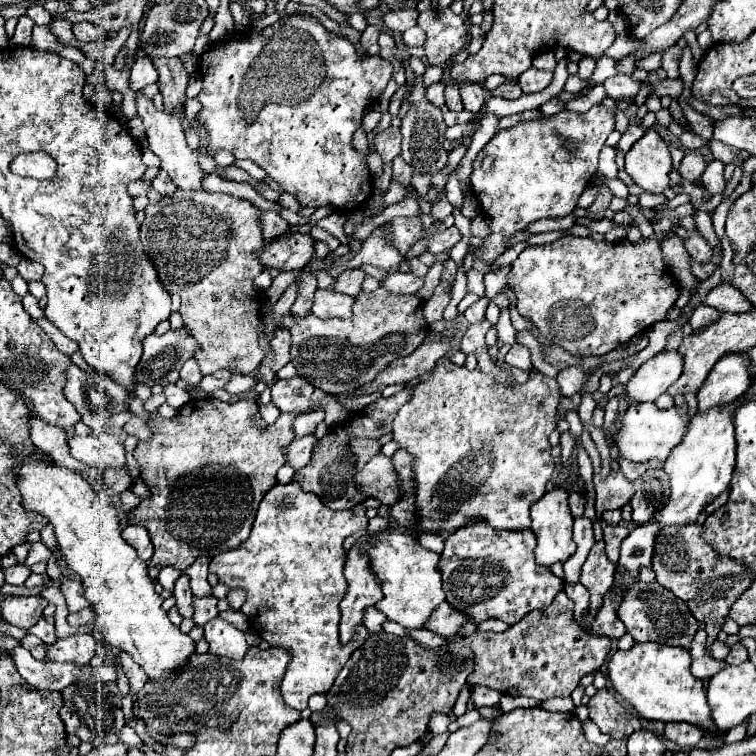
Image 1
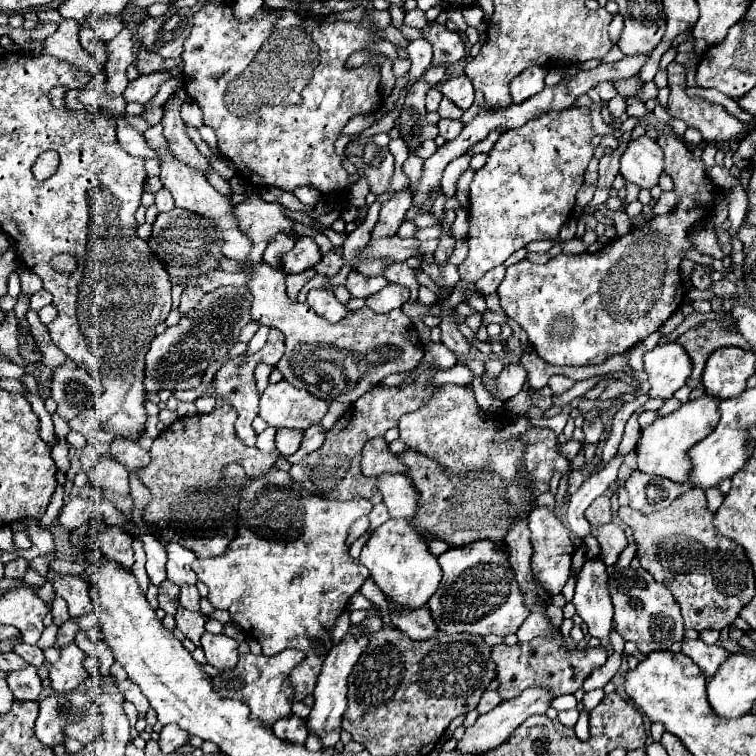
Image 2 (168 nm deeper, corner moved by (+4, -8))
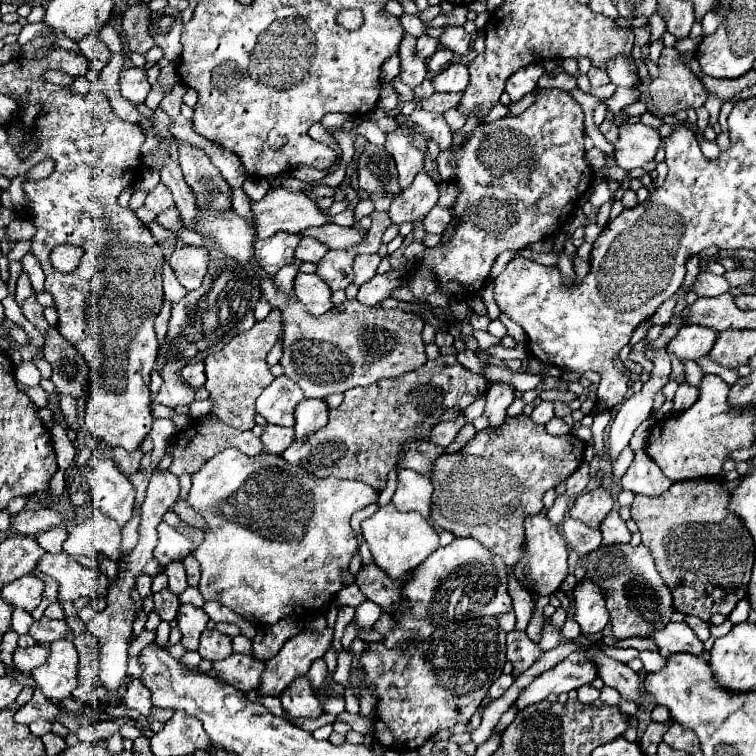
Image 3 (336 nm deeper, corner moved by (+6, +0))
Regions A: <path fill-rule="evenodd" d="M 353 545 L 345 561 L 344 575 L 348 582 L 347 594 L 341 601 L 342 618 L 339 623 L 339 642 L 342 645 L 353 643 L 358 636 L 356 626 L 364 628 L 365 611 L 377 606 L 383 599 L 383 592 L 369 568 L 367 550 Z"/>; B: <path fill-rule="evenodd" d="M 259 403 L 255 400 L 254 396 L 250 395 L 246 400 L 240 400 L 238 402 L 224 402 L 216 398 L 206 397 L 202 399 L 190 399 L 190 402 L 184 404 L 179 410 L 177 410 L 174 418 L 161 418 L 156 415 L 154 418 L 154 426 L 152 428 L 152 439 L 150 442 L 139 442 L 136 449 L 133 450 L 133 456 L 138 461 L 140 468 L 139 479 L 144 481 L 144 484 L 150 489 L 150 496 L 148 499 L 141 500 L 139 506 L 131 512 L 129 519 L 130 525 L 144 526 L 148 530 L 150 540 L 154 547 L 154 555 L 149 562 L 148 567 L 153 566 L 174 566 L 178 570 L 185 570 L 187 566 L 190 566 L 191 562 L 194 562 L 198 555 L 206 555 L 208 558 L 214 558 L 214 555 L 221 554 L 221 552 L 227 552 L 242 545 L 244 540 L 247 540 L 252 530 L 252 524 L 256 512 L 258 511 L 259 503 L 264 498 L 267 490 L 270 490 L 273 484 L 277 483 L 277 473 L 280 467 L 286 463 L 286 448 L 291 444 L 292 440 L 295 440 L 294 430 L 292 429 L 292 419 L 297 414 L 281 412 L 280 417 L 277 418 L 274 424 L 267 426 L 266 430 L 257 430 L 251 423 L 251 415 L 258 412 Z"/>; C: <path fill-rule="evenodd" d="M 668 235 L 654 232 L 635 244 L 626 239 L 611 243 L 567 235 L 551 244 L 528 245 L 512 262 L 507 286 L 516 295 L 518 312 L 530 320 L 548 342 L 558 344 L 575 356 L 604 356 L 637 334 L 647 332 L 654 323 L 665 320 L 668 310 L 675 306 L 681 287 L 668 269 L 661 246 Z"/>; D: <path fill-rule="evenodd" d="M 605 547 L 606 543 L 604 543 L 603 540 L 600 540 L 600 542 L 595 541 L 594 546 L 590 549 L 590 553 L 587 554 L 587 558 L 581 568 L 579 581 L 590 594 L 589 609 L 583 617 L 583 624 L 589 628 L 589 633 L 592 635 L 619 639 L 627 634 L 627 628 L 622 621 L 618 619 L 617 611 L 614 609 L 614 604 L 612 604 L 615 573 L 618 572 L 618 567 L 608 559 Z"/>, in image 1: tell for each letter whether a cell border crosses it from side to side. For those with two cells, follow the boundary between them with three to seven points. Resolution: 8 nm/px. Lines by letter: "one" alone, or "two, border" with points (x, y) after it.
A: one
B: one
C: one
D: two, border (611, 592), (604, 598), (592, 620), (586, 614)

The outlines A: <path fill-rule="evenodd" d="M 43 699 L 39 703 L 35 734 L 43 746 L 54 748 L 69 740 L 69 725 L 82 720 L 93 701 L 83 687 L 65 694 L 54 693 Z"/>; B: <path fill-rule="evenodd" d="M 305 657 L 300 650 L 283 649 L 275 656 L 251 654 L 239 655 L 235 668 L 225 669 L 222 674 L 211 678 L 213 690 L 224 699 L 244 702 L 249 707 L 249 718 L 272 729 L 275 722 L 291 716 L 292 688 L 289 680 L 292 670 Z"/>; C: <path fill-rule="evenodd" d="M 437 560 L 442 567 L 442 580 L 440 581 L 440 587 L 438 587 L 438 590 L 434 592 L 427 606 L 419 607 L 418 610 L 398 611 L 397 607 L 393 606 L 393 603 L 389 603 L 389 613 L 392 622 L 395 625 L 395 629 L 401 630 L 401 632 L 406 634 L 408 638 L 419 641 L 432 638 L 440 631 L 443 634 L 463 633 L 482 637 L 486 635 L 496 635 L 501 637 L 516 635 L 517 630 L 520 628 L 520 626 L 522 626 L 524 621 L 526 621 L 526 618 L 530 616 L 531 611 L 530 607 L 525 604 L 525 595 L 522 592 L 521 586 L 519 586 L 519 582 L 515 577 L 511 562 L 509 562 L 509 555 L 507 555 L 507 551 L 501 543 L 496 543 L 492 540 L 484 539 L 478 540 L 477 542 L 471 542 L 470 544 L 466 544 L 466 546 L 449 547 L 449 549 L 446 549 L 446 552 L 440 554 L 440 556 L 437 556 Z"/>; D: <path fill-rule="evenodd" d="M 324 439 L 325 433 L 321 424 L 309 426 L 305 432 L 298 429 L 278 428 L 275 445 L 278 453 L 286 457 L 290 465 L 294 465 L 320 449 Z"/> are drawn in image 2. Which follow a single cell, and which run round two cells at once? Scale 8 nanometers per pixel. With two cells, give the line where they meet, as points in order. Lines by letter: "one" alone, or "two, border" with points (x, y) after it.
A: one
B: one
C: two, border (427, 605), (433, 618), (440, 630)
D: two, border (304, 432), (298, 449), (286, 457)

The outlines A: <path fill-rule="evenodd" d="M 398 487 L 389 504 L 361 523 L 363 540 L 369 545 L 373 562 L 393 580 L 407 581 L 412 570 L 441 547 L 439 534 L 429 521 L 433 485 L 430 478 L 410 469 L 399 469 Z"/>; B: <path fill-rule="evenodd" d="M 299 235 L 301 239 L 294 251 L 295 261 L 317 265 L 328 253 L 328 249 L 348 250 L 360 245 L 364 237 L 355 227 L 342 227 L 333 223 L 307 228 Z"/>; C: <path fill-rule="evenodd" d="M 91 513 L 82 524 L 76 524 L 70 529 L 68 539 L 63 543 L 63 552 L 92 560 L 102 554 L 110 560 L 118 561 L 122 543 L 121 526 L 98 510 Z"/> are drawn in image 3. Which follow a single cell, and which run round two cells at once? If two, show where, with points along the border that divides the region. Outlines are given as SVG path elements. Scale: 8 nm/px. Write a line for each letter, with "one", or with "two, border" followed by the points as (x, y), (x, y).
A: two, border (391, 501), (399, 510), (415, 510), (428, 519)
B: two, border (301, 237), (313, 237), (321, 241), (328, 248)
C: one

